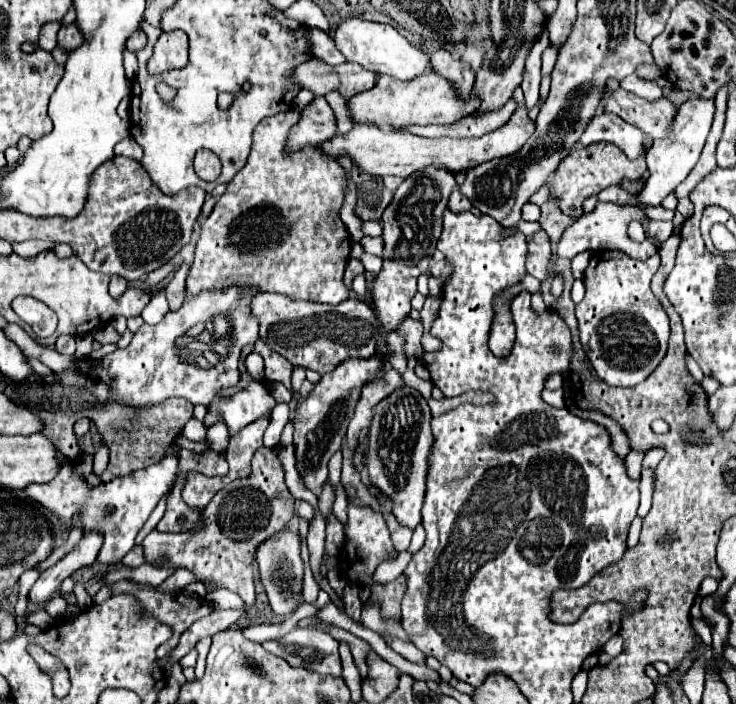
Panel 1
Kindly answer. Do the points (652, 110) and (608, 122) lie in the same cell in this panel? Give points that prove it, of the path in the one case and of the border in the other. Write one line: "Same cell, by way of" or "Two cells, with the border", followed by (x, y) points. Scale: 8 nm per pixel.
Two cells, with the border (600, 111), (615, 113), (624, 121), (627, 121), (628, 123), (631, 123), (632, 125), (639, 127), (639, 130), (642, 130), (645, 136)

